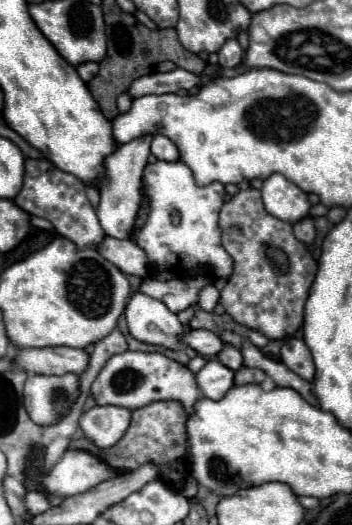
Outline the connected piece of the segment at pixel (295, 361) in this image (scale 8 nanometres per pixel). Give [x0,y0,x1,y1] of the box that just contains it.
[281,338,315,380]

